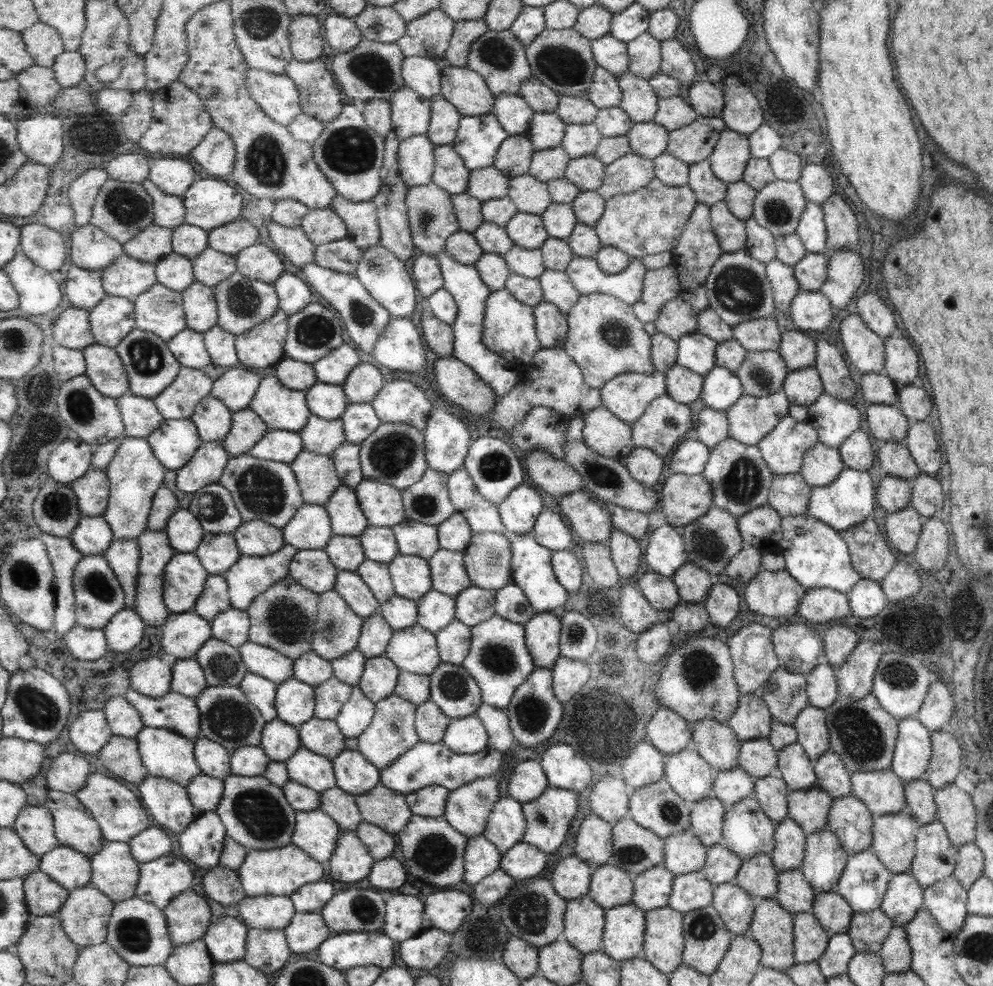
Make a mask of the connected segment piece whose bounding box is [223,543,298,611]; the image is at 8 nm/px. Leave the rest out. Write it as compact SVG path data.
M286 543L279 552L268 556L247 556L243 554L237 565L223 575L227 579L230 588L232 606L247 611L260 594L276 585L281 579L289 577L290 565L297 553L297 547Z

